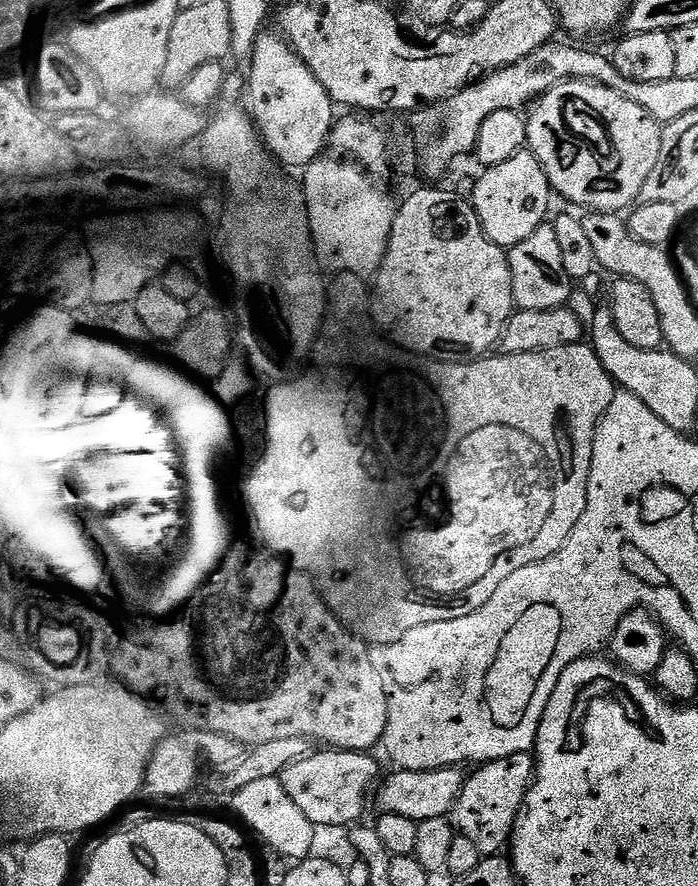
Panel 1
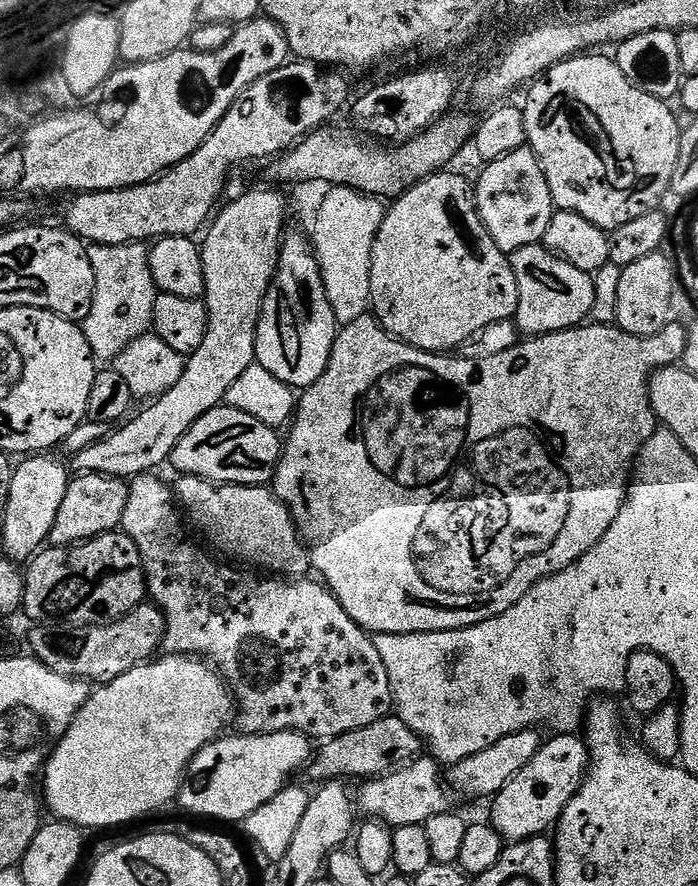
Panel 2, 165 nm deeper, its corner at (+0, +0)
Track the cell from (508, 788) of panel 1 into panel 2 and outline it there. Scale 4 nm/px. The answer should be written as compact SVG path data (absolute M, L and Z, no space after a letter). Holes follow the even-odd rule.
M556 734L553 737L549 744L548 741L541 743L538 754L534 754L534 758L530 758L530 762L522 766L522 770L518 770L518 774L514 774L514 778L510 778L510 782L506 782L506 786L502 786L502 790L497 792L491 801L493 804L490 823L506 842L529 840L531 836L542 836L549 830L555 829L560 823L560 815L584 784L584 777L588 775L590 767L587 743L581 737L579 740L579 735L576 734Z

